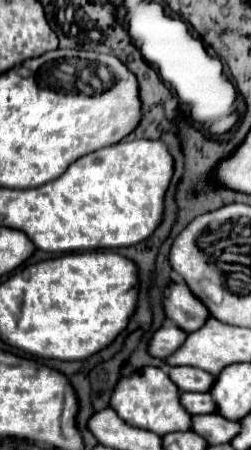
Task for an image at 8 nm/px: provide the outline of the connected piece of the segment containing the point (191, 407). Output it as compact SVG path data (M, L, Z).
M181 393L181 403L191 415L217 413L217 403L209 393Z

